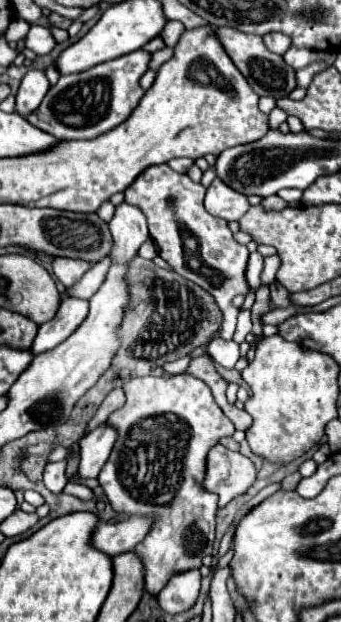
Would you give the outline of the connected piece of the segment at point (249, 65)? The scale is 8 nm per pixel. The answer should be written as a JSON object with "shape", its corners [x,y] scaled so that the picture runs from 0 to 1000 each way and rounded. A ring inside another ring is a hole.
{"shape":[[[677,43],[630,47],[630,56],[636,56],[642,66],[654,69],[666,88],[677,92],[677,98],[689,101],[689,108],[713,117],[713,124],[724,127],[724,133],[742,140],[742,146],[748,146],[760,156],[789,153],[789,156],[824,159],[824,156],[842,156],[842,153],[871,140],[865,111],[859,111],[853,105],[842,105],[824,88],[795,85],[795,82],[771,72],[771,63],[765,63],[760,56],[724,56],[724,53],[689,50],[689,47],[677,47]]]}

